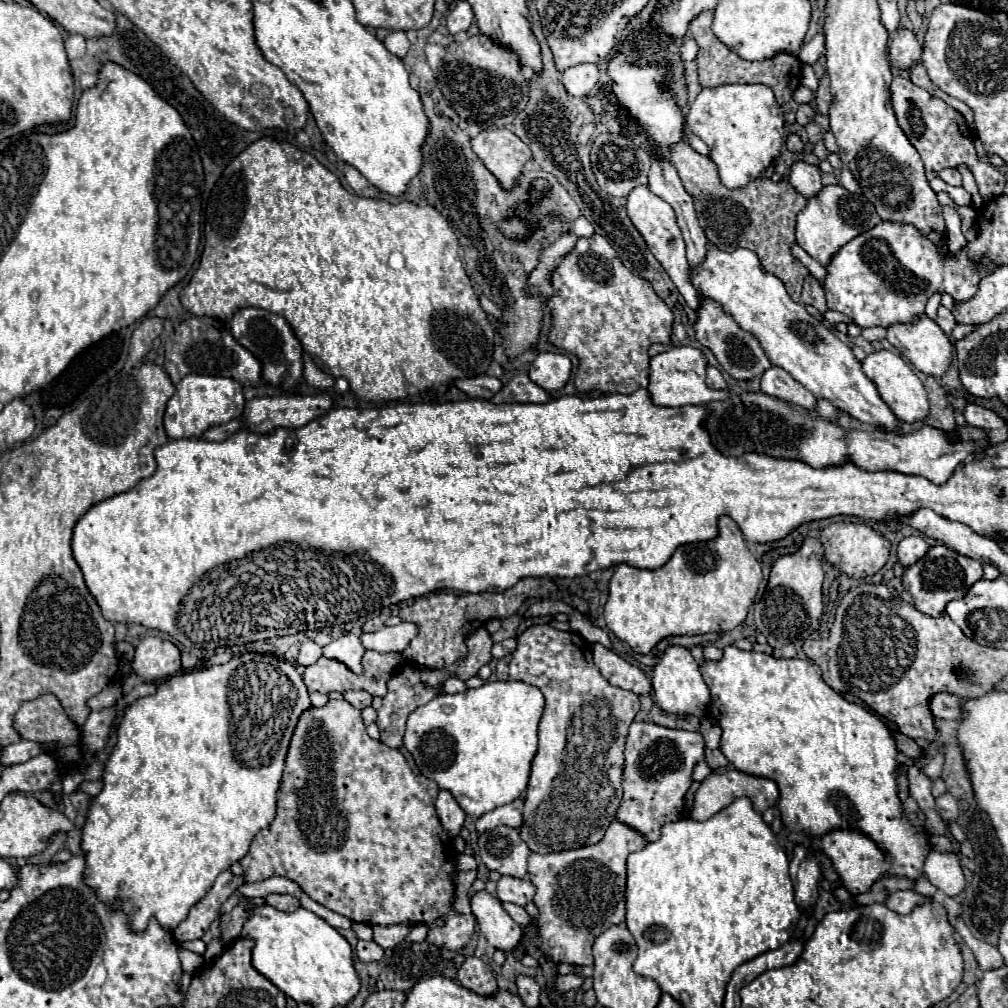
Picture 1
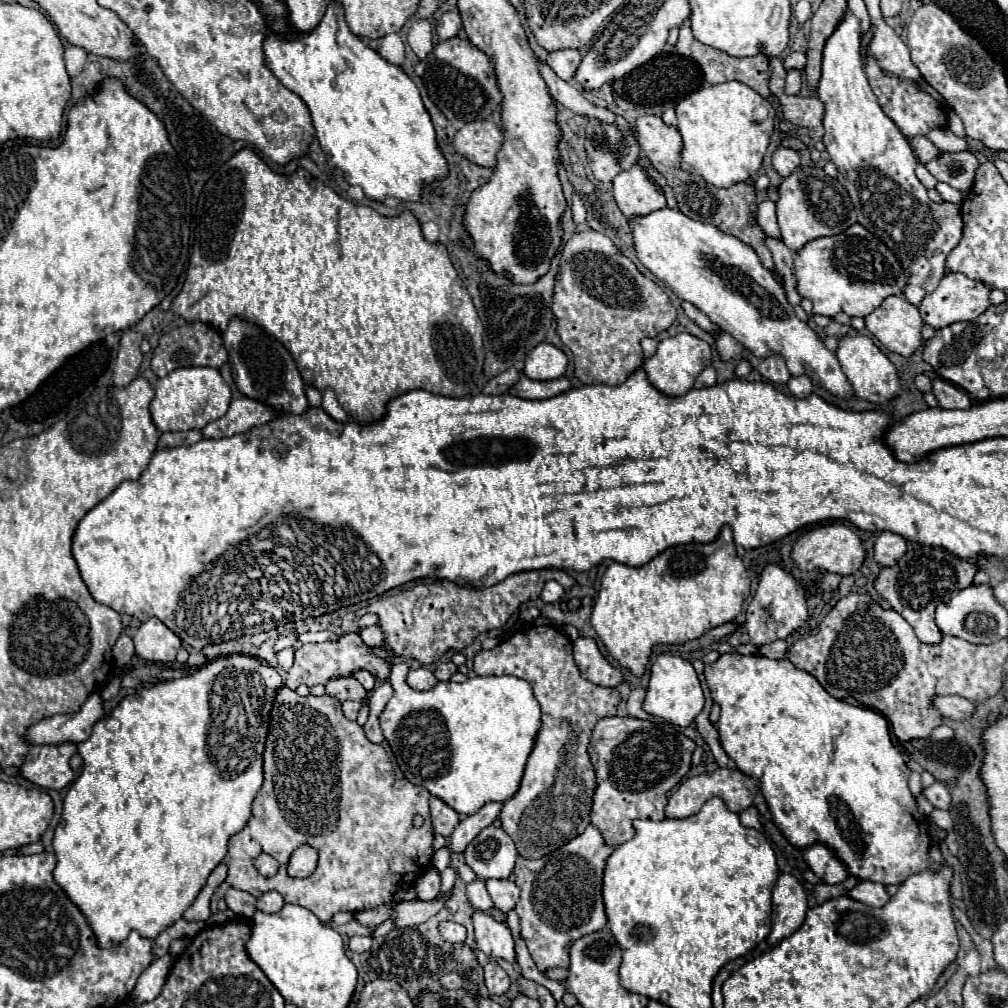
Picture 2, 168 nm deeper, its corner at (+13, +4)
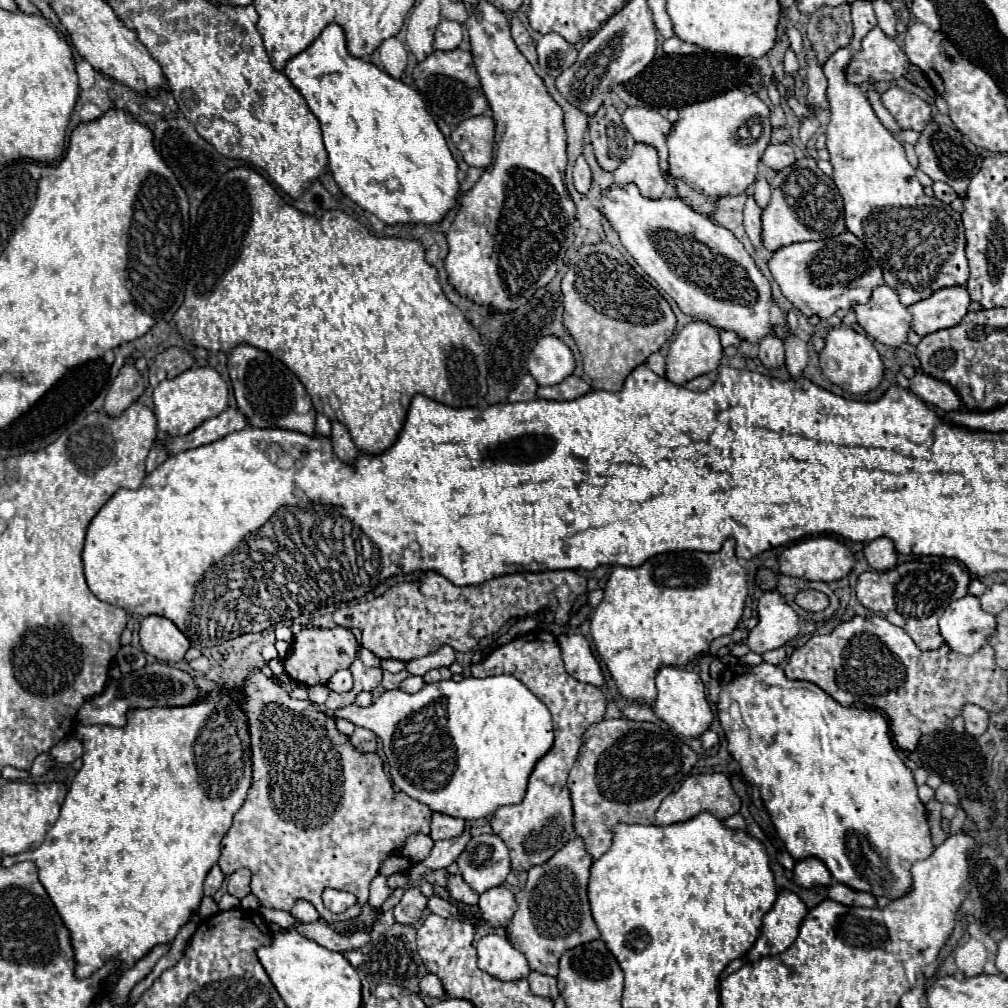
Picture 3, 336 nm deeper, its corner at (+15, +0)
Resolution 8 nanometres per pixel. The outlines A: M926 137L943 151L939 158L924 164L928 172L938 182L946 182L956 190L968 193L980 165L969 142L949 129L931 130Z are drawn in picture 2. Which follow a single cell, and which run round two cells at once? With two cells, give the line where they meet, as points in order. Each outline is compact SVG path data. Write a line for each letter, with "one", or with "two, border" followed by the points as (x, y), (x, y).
A: two, border (943, 152), (960, 150), (970, 150), (972, 152)

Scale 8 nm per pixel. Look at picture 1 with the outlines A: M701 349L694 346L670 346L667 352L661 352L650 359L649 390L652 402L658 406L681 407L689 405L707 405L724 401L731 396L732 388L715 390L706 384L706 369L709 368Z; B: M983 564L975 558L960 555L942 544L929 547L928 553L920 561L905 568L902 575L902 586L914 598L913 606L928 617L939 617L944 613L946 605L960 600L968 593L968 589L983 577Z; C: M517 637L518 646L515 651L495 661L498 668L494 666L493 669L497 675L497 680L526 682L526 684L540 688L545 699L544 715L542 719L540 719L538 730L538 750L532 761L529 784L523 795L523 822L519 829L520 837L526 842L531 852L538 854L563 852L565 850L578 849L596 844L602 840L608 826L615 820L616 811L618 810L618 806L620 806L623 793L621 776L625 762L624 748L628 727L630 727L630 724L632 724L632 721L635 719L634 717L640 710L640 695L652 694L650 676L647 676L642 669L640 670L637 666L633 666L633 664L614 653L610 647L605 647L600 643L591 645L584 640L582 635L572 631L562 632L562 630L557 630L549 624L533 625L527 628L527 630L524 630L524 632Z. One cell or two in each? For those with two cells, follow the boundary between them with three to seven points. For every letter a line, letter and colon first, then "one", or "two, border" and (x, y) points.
A: one
B: one
C: two, border (592, 645), (592, 660), (595, 668), (613, 685), (633, 691), (639, 696)

